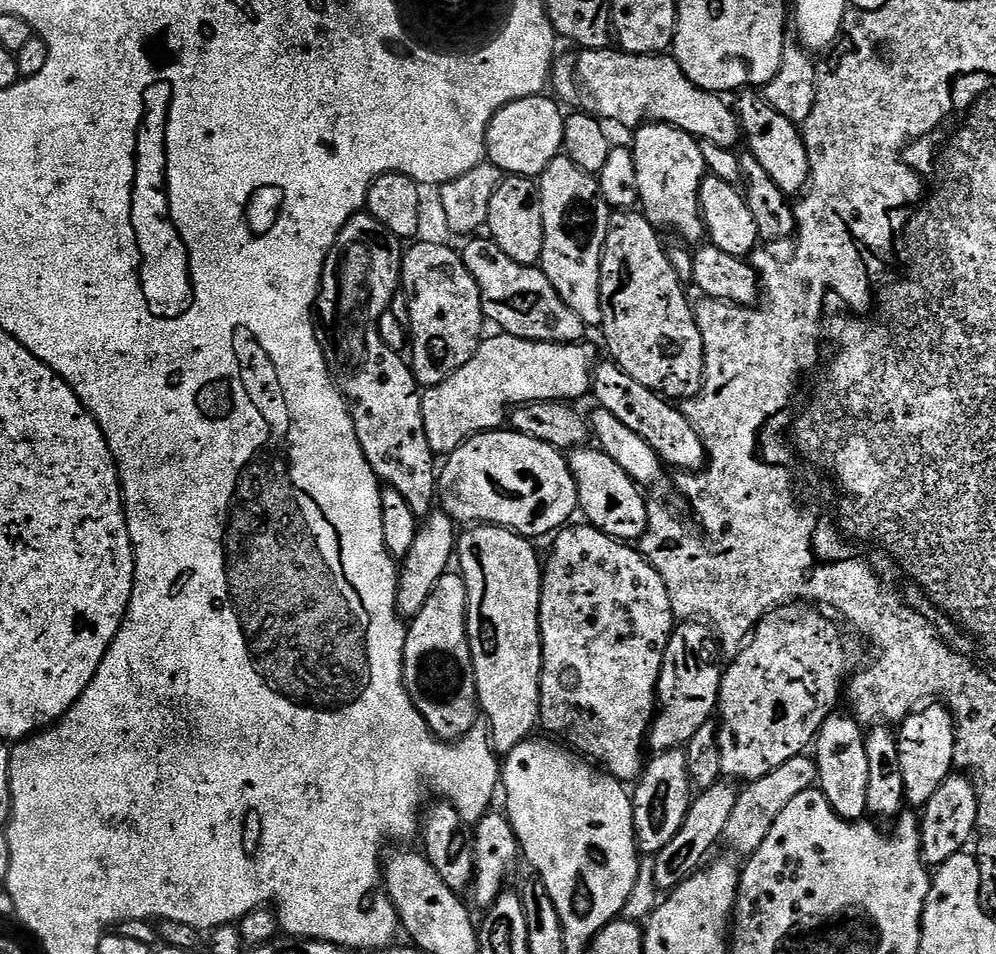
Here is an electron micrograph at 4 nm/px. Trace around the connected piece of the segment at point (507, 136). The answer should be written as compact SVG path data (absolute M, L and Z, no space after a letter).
M548 94L522 98L502 106L488 127L486 156L490 163L509 176L541 176L554 157L561 155L564 147L566 112L559 106Z

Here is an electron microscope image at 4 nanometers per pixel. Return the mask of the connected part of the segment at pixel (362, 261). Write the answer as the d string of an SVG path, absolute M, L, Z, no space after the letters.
M357 214L352 217L350 222L346 222L346 226L340 232L339 238L334 242L334 246L324 263L324 273L320 279L320 292L316 296L314 319L316 321L316 337L324 351L328 369L332 371L332 378L339 386L340 393L348 401L348 406L352 413L352 421L354 422L354 430L358 434L358 442L362 446L362 454L366 458L366 462L374 470L377 480L383 482L389 488L398 490L398 494L402 494L402 498L406 498L406 506L410 506L410 510L414 510L417 518L427 518L438 504L438 464L435 464L437 461L430 450L430 442L426 442L426 426L422 422L422 406L420 405L422 392L416 383L416 376L411 370L409 361L401 353L390 350L390 346L386 346L386 342L382 342L380 337L380 319L382 314L389 311L391 300L402 284L400 267L404 261L406 248L405 245L402 246L400 244L403 244L401 237L395 236L390 230L386 230L386 226L382 226L382 222L378 222L378 218L367 214Z

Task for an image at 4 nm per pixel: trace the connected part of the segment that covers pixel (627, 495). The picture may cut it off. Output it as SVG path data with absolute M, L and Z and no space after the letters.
M585 446L583 448L571 449L568 456L568 465L574 474L574 482L578 490L579 511L584 512L583 519L591 524L593 528L602 530L608 536L621 542L638 542L644 536L644 531L648 529L648 510L649 501L644 501L641 485L635 484L630 478L630 474L626 474L626 470L622 470L622 466L618 466L618 462L614 462L614 458L610 458L610 454L601 452L599 447Z

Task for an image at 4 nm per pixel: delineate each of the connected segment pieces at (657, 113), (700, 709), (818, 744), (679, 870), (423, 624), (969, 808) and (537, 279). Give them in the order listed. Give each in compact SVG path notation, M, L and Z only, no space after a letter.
M612 46L577 53L576 57L561 55L552 65L550 88L561 101L580 100L583 111L604 122L613 120L629 130L655 122L674 126L719 148L735 149L736 143L741 143L740 117L720 101L723 99L717 93L695 85L672 54L635 56Z
M684 622L673 631L672 637L668 639L660 671L660 681L656 687L658 711L652 721L647 738L647 743L653 753L659 754L668 752L672 748L684 748L690 742L690 738L694 738L695 732L713 719L720 702L720 678L722 675L720 656L722 657L722 648L718 643L718 637L707 623Z
M837 710L826 718L814 741L818 787L843 820L860 822L869 815L866 790L870 783L870 761L866 759L866 732L855 715L843 716L842 712Z
M721 778L714 786L703 789L693 799L692 805L688 807L686 822L682 822L682 830L674 834L670 846L655 853L654 882L661 893L667 894L682 882L686 882L713 855L712 847L724 839L726 824L734 812L737 795L737 785Z
M450 570L438 579L426 604L407 625L408 637L404 647L404 685L414 706L427 722L432 735L445 741L455 742L477 727L476 716L481 715L480 699L474 678L474 662L468 641L468 591L459 571Z
M951 774L938 787L928 804L923 806L922 813L924 816L922 815L920 820L920 845L925 865L945 864L947 860L954 858L954 854L965 851L977 835L980 819L980 797L977 785L975 783L972 785L964 776Z
M476 238L468 240L470 241L469 244L462 248L462 255L466 270L470 270L474 282L478 282L485 321L492 323L493 320L500 327L497 329L501 333L527 340L537 340L538 342L578 344L585 339L586 326L582 322L582 318L578 318L578 314L574 314L574 310L570 310L570 306L566 306L566 302L562 302L558 290L554 290L550 278L546 278L546 274L540 267L531 264L519 264L514 262L514 258L506 258L506 254L502 254L500 247L490 238L474 239Z

